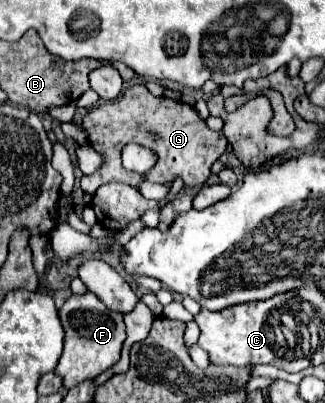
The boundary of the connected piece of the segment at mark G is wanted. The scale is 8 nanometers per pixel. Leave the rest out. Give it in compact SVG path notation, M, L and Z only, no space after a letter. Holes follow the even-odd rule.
M133 85L121 99L89 109L81 121L81 129L87 133L89 143L105 157L105 165L97 173L81 179L81 189L89 195L111 181L121 181L135 187L143 181L151 181L169 187L179 177L187 187L203 185L211 175L211 165L225 153L228 145L223 131L211 131L191 105L175 103L165 97L153 97L145 85ZM127 143L149 147L159 157L157 165L137 179L133 179L121 165L121 149Z

